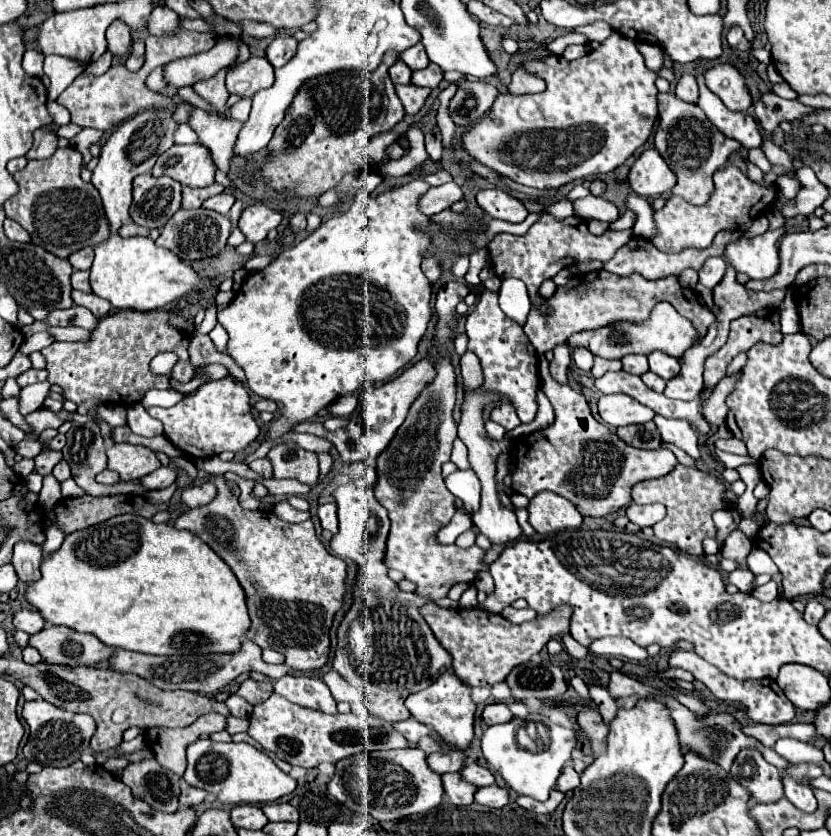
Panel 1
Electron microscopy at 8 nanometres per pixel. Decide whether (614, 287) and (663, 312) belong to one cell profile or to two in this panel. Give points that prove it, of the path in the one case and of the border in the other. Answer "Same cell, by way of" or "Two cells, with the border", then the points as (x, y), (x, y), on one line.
Two cells, with the border (621, 322), (646, 322), (653, 308), (659, 302), (664, 301), (669, 302), (689, 322)

